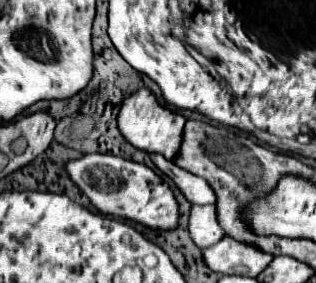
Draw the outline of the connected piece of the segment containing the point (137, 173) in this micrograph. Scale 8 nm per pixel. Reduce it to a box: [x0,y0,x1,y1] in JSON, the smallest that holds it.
[67,154,179,230]

